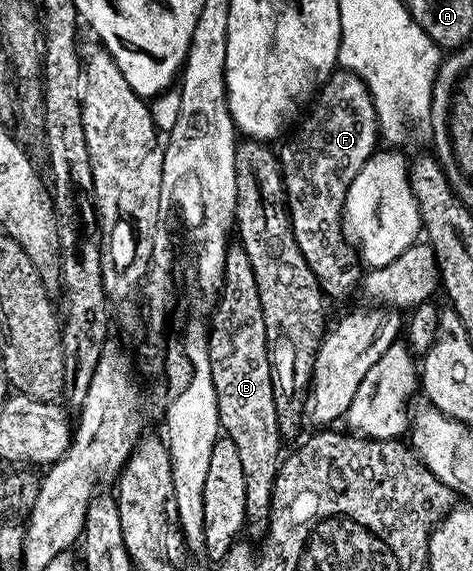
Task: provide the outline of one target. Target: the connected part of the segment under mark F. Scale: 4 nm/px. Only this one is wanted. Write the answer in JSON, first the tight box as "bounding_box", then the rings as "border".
{"bounding_box":[277,69,381,299],"border":[[[342,69],[332,73],[326,83],[319,88],[306,115],[298,124],[299,132],[277,151],[279,168],[283,170],[283,192],[287,195],[287,212],[293,225],[293,237],[297,237],[297,245],[305,261],[309,261],[309,269],[313,269],[313,273],[318,277],[324,296],[331,298],[332,295],[335,299],[343,299],[361,283],[360,260],[352,244],[341,237],[341,216],[346,201],[346,191],[357,177],[358,171],[377,151],[375,142],[380,142],[381,139],[379,121],[375,117],[371,92],[363,86],[362,79]]]}

